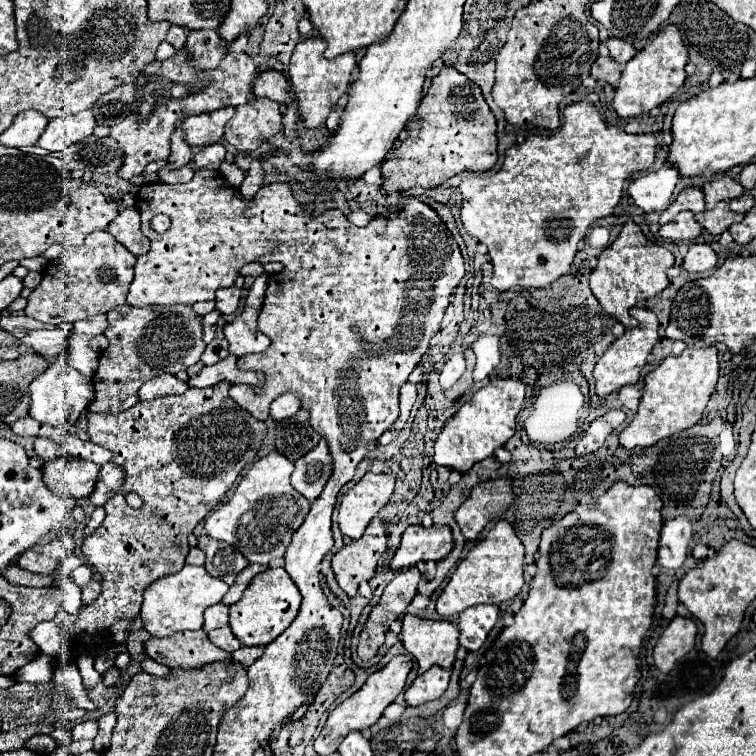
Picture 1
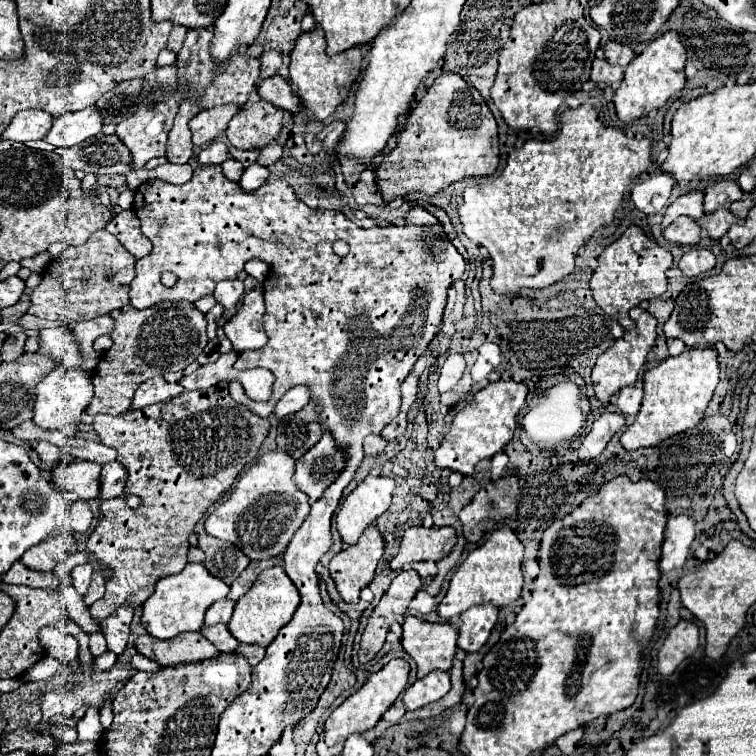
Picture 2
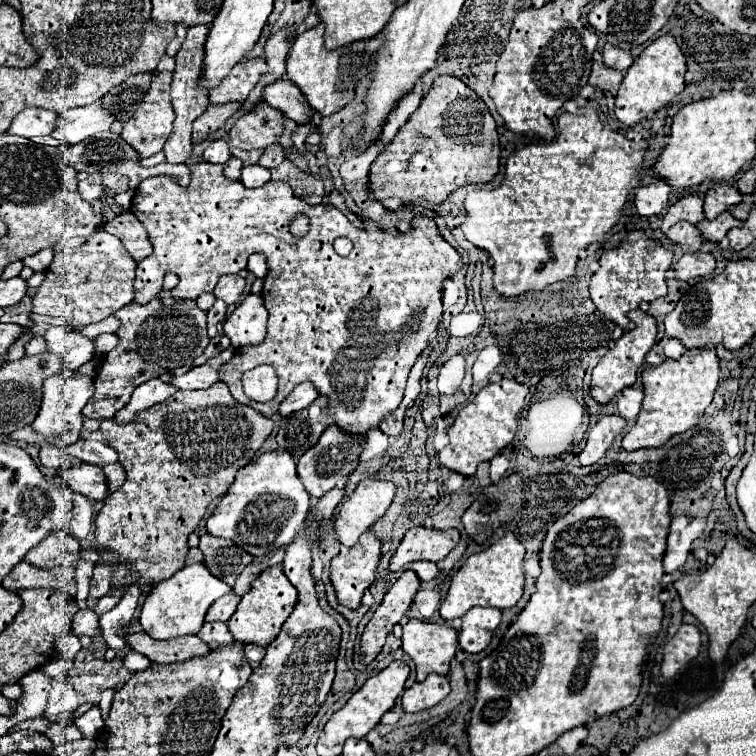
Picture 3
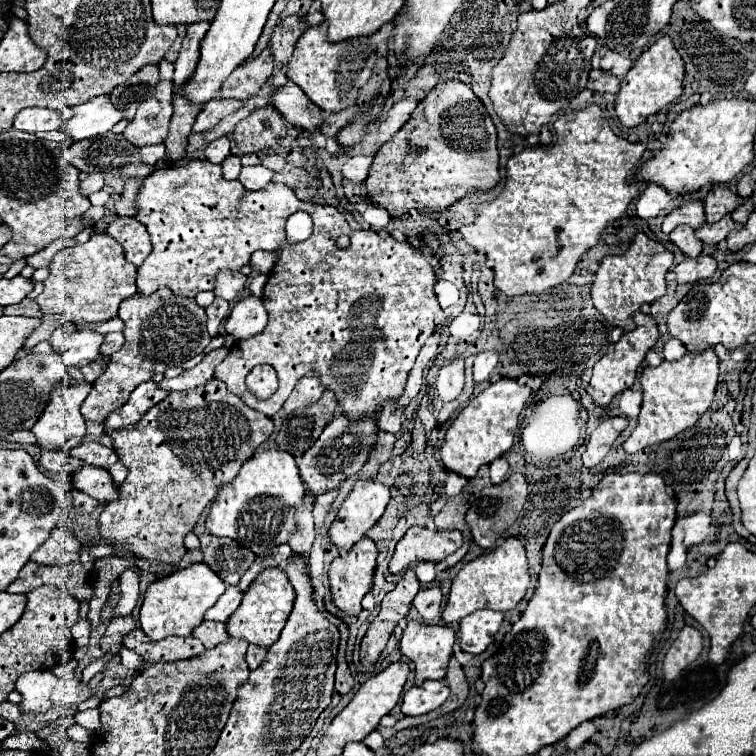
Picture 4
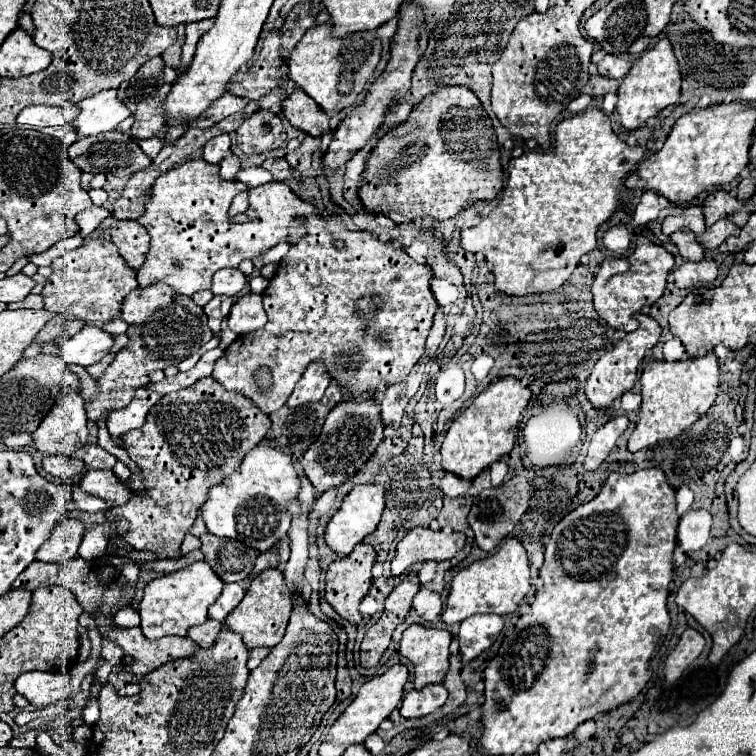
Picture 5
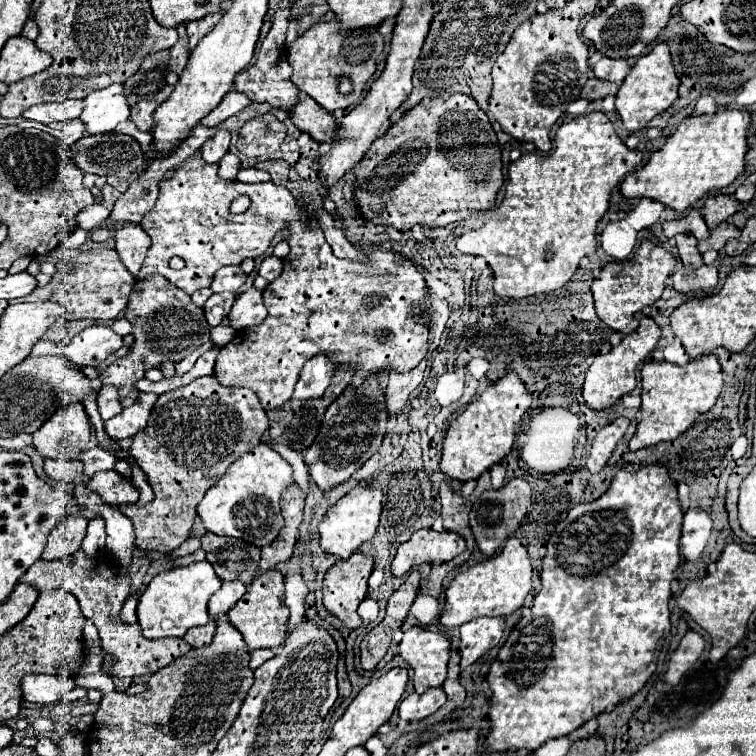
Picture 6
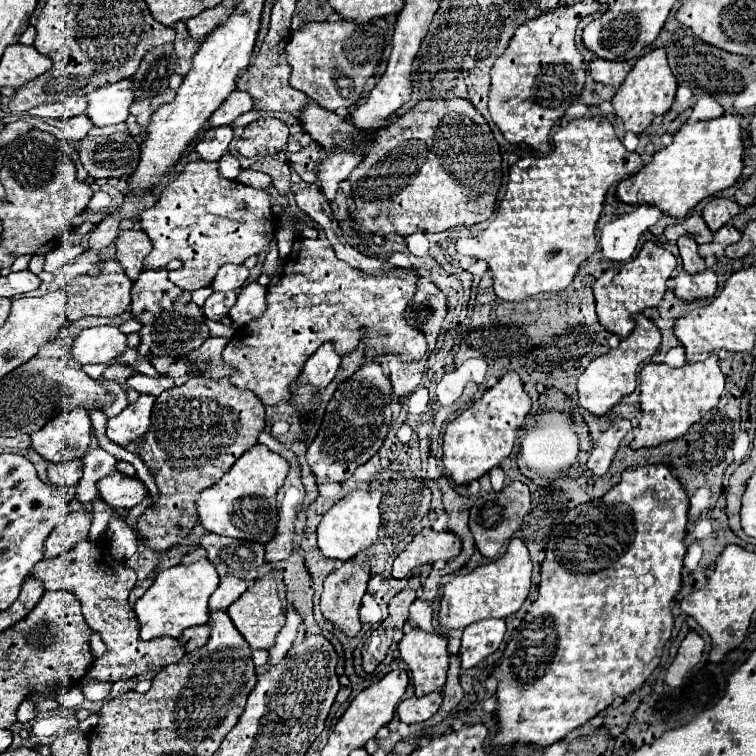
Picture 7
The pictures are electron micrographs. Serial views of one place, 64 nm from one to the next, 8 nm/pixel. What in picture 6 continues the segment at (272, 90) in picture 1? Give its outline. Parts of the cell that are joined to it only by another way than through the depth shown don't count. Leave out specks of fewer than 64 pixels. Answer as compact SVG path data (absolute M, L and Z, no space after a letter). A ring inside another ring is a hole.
M302 94L298 98L298 102L294 104L294 108L290 108L290 120L292 124L310 134L314 140L318 142L332 142L334 140L334 130L336 130L336 122L334 116L330 112L326 112L324 108L320 108L310 96Z

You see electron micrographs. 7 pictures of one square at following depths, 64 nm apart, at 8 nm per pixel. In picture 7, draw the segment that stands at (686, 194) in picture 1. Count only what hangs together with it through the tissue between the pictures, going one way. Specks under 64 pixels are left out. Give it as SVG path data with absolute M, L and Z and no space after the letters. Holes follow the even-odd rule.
M690 214L682 222L666 226L664 236L670 242L676 242L680 236L692 236L698 244L704 244L704 242L712 240L712 232L710 232L710 228L706 226L706 222L702 220L700 214Z

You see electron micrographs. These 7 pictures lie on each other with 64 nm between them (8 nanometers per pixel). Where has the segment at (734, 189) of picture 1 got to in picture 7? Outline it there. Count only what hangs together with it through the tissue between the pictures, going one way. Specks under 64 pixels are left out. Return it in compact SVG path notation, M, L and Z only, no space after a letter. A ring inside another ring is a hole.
M712 198L704 206L704 210L702 210L702 218L706 220L708 228L712 232L716 232L724 224L728 224L736 214L740 214L742 210L744 210L744 206L740 206L734 200L728 200L728 198Z

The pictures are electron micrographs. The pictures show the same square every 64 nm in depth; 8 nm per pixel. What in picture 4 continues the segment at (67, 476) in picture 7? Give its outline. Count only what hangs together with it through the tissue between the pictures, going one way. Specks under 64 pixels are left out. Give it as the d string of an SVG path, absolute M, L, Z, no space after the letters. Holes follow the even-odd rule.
M42 450L40 464L42 464L46 470L54 472L54 474L68 474L68 476L82 466L80 460L68 456L68 454L60 452L60 450Z

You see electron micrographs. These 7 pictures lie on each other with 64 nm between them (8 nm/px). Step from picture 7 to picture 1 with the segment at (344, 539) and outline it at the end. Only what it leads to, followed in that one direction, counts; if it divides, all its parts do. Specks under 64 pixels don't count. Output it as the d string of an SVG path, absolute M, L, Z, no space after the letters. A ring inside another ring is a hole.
M366 472L364 478L342 496L338 506L340 532L352 540L360 538L378 510L388 504L392 490L394 474Z

